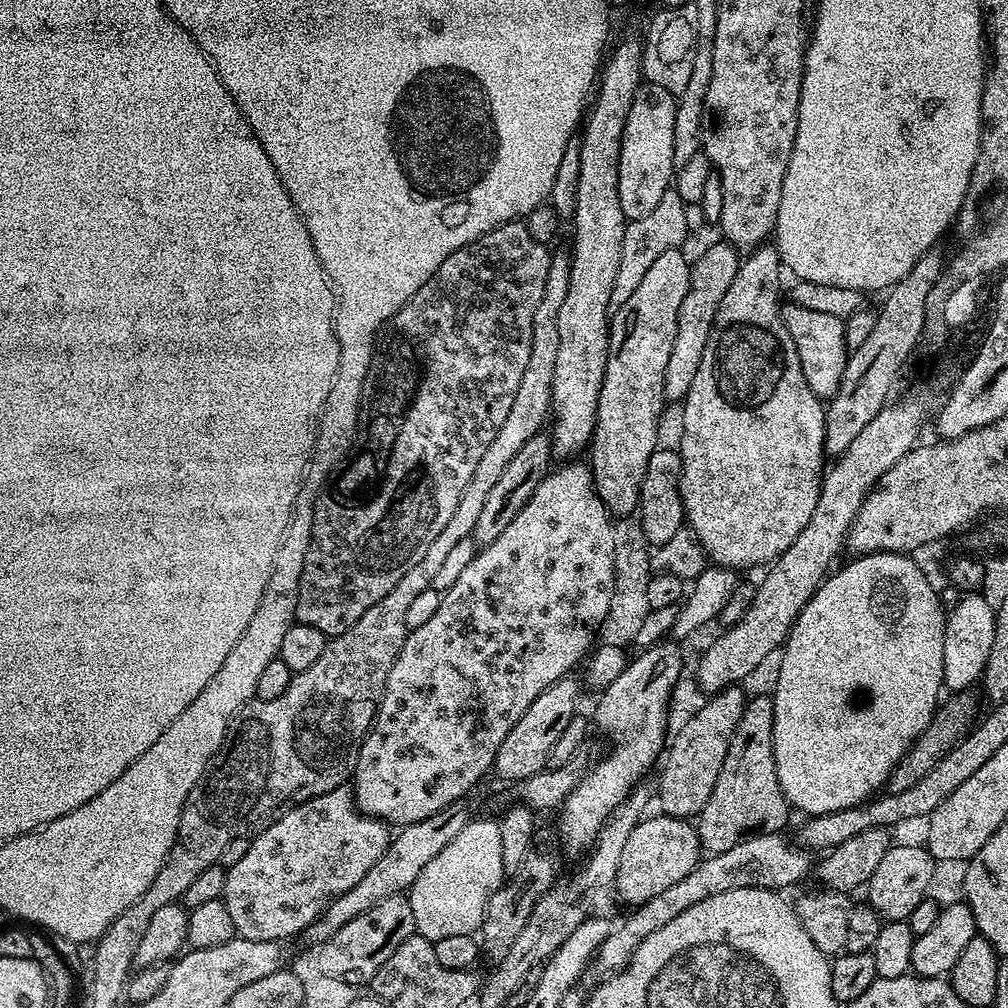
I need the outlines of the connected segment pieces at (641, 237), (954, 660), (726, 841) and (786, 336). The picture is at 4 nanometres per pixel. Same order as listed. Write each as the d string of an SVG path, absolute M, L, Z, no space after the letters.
M674 188L668 189L654 210L643 218L629 221L624 228L622 257L618 264L617 277L614 278L613 292L610 294L607 312L611 316L622 308L623 303L634 294L635 287L642 280L643 274L650 270L650 265L666 250L680 248L687 234L690 234L686 222L687 204L683 202Z
M967 593L961 601L953 605L945 617L943 636L943 680L945 689L953 693L967 691L975 681L981 679L986 662L989 660L990 649L994 642L994 630L996 629L995 607L986 602L981 593Z
M771 695L756 696L747 701L742 710L742 718L738 718L738 727L734 730L734 738L730 738L730 750L726 750L726 762L722 762L722 770L718 770L718 782L714 782L714 794L710 794L710 802L700 811L698 831L700 847L711 854L730 850L730 846L738 846L747 836L753 834L780 834L788 824L790 805L784 796L782 786L778 782L778 770L774 766L774 706Z
M761 246L753 248L751 252L747 253L747 255L741 259L738 274L734 274L734 282L730 282L730 290L726 290L726 294L718 306L718 314L714 318L714 326L710 330L710 342L706 342L706 350L702 354L702 363L698 366L698 374L694 374L694 382L691 384L690 390L684 396L682 401L682 407L684 407L684 433L680 436L678 451L680 453L680 461L682 462L682 474L680 475L680 497L682 498L682 506L684 507L684 518L687 527L692 533L694 533L694 535L696 535L696 541L699 542L699 544L701 544L704 548L705 557L707 557L713 565L721 568L741 570L740 568L752 568L755 564L764 564L763 566L768 566L775 561L777 556L782 555L783 552L785 552L785 550L790 546L790 542L794 542L794 538L798 538L798 534L802 534L802 526L806 526L806 522L810 522L810 514L814 514L814 506L818 506L820 484L824 481L824 474L826 471L826 453L824 450L825 405L822 403L821 397L816 396L814 394L814 390L810 390L810 386L806 386L806 377L802 375L802 362L798 362L798 350L794 350L794 338L790 338L790 330L786 325L784 325L784 319L780 313L780 303L782 300L782 288L780 292L780 272L782 273L780 252L774 246Z

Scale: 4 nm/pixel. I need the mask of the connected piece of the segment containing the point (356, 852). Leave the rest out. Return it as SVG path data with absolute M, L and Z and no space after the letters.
M341 786L321 796L296 804L278 822L274 822L264 832L251 837L249 850L240 862L226 871L223 901L237 933L247 940L273 940L284 942L287 936L299 937L310 927L350 886L370 871L370 866L382 858L390 839L389 825L373 816L365 816L356 808L352 789Z

